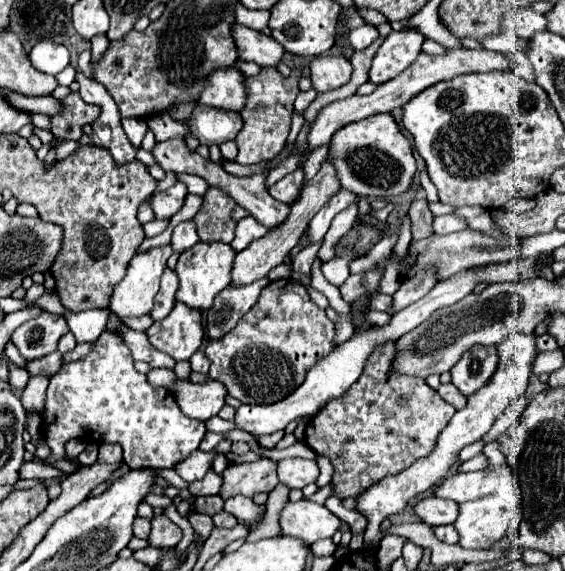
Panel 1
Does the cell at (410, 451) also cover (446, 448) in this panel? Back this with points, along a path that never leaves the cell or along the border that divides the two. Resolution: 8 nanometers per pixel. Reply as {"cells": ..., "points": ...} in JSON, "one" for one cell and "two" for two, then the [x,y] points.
{"cells":"two","points":[[396,475],[405,471],[414,462],[421,460],[423,457],[430,456],[436,447],[441,429],[446,428],[450,421]]}

